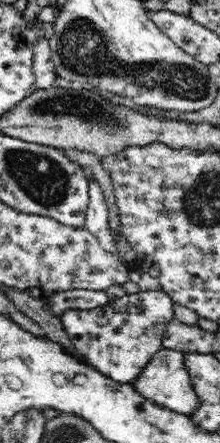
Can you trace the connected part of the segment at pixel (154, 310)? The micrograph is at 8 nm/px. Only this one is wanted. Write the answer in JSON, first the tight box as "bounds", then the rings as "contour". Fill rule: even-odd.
{"bounds":[59,290,174,384],"contour":[[[163,290],[139,291],[110,300],[106,305],[92,309],[67,309],[59,316],[65,332],[71,340],[77,355],[83,357],[89,366],[117,383],[133,384],[151,358],[162,350],[163,334],[167,325],[174,320],[174,301]]]}

